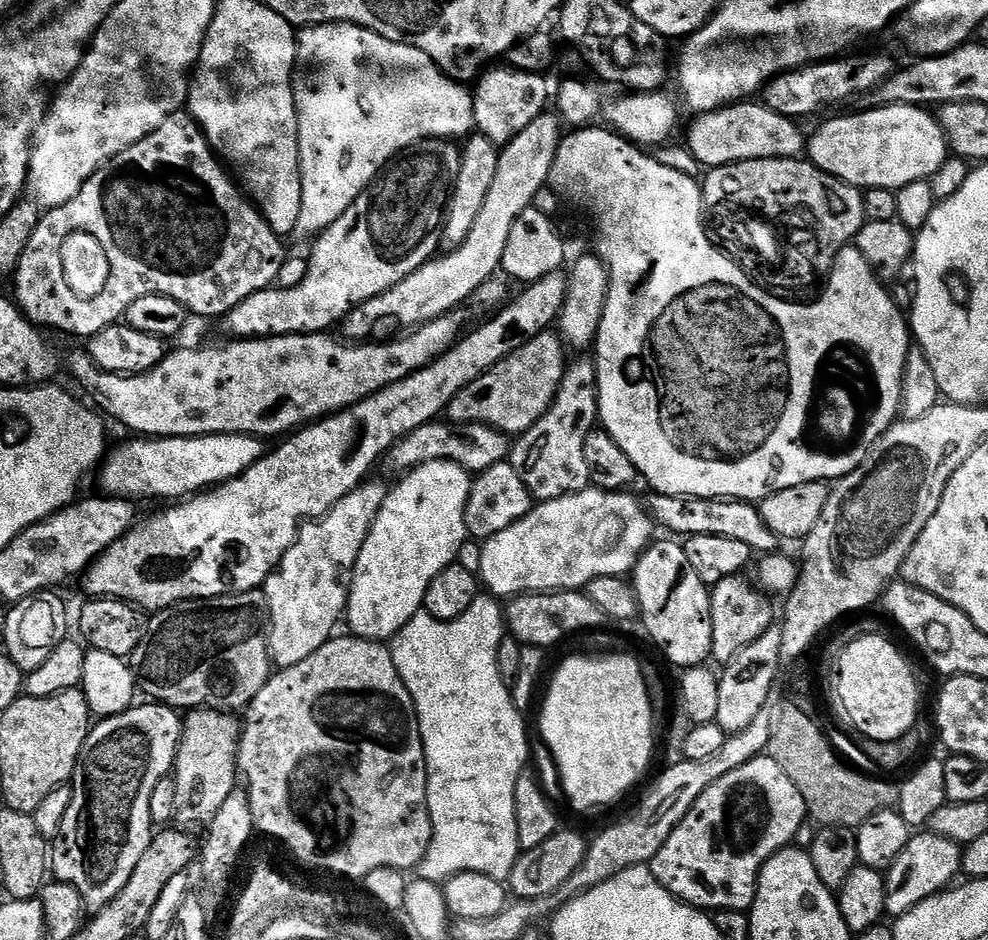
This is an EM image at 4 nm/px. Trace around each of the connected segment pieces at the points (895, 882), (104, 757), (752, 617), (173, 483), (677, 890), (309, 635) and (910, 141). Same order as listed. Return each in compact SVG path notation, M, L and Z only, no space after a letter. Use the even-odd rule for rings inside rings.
M930 830L921 831L909 839L908 845L898 854L898 858L887 869L888 893L886 894L885 913L889 917L905 916L911 908L918 906L923 900L929 900L953 883L952 880L962 868L961 845L936 836ZM921 835L921 836L920 836ZM952 880L952 881L951 881Z
M159 702L137 703L122 714L97 719L88 729L88 737L80 751L76 772L72 775L70 787L72 801L66 818L62 818L60 835L50 848L50 872L55 879L72 884L84 900L85 909L99 910L107 906L122 886L130 882L134 866L138 866L146 846L150 846L154 825L150 814L150 802L159 780L173 771L176 750L180 746L182 716L175 708Z
M739 574L722 578L722 582L711 585L712 601L710 618L712 619L712 655L720 666L728 664L743 648L758 642L774 626L772 604L767 595L755 583L747 580L747 575Z
M210 434L209 436L157 436L155 438L128 438L125 444L120 444L111 449L105 455L102 463L99 465L100 472L100 488L101 493L107 494L112 498L123 498L133 502L141 502L140 500L168 500L164 502L180 502L185 498L191 498L197 494L203 493L205 490L211 489L213 486L225 484L227 480L237 480L242 473L250 466L254 466L266 454L265 441L259 436L247 436L246 434Z
M767 754L756 756L746 762L746 766L738 766L738 770L730 770L730 774L718 778L718 782L714 782L698 797L682 822L678 822L670 838L666 838L662 850L658 850L658 854L650 861L652 873L671 896L693 908L729 908L748 912L756 897L756 883L762 866L774 853L795 841L792 839L799 834L807 816L808 808L802 794L798 794L798 786L790 782L786 770L782 770L782 766L778 766L778 762L774 762Z
M369 479L360 484L350 494L331 508L325 516L300 525L296 540L288 553L281 558L280 566L264 581L262 591L268 602L266 613L268 638L268 654L277 669L298 666L298 662L306 662L314 650L318 650L325 642L331 640L337 631L336 623L341 623L348 606L348 583L350 573L356 564L358 554L362 550L362 542L366 542L366 534L370 534L370 526L382 510L382 502L388 496L388 488L378 481Z
M890 104L869 107L869 112L857 116L836 116L817 130L806 144L806 156L828 176L836 176L853 184L855 188L891 188L899 190L910 182L928 180L946 162L950 155L948 140L940 128L939 119L931 111L915 108L909 104Z

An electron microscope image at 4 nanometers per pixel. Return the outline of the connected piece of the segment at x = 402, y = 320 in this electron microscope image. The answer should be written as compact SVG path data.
M545 114L534 118L522 134L503 145L494 183L486 194L486 202L482 202L482 211L478 213L478 218L474 218L474 227L470 234L466 234L466 242L462 242L462 246L453 252L437 255L390 290L357 306L343 321L343 335L352 342L367 341L375 337L372 335L376 332L376 324L388 319L401 324L404 330L415 330L434 318L445 316L447 312L457 311L461 307L459 304L471 301L477 290L500 272L506 241L518 214L533 207L537 203L536 195L545 191L550 166L554 166L556 147L562 139L560 128L562 121L559 115Z

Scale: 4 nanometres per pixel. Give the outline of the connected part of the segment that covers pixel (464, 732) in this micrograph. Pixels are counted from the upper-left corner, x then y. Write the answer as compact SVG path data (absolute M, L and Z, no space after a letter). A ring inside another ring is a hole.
M481 594L470 605L470 610L453 620L439 620L426 611L421 611L396 636L392 637L390 647L394 666L406 686L410 690L410 698L416 707L418 722L424 720L424 729L420 731L422 742L428 740L428 746L424 749L426 766L428 767L428 813L432 823L432 841L422 858L418 869L421 880L428 880L432 884L443 885L445 880L457 876L463 872L474 874L486 874L490 878L501 882L507 881L515 865L517 857L520 856L520 832L516 829L516 783L520 776L525 775L524 763L528 760L528 732L524 729L524 719L520 711L514 706L512 693L509 685L502 682L502 674L498 674L498 646L503 642L506 635L506 621L504 619L504 608L501 601L491 594Z

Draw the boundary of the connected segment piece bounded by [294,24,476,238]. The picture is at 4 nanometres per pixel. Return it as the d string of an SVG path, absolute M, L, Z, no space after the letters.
M314 24L305 27L298 36L296 62L299 65L294 76L296 90L296 115L298 116L298 138L300 139L300 173L302 174L302 214L298 214L296 232L299 235L315 238L338 218L368 189L368 185L405 150L421 140L437 138L467 137L473 131L476 119L472 109L472 92L461 81L453 80L447 72L437 68L436 63L422 50L402 42L390 42L390 38L382 38L377 32L368 28L360 28L356 24Z

